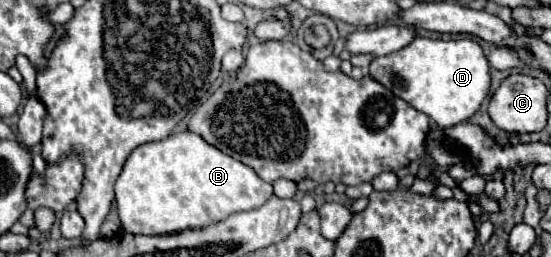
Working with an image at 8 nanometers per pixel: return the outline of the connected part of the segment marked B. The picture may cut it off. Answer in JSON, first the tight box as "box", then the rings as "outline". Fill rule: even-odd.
{"box":[115,131,271,235],"outline":[[[193,131],[173,133],[167,139],[135,147],[127,157],[123,171],[115,183],[115,201],[121,225],[127,233],[141,235],[161,235],[183,231],[187,227],[203,227],[207,223],[225,219],[233,211],[249,211],[251,205],[263,205],[271,195],[271,183],[265,183],[257,177],[257,173],[251,167],[225,155]]]}

